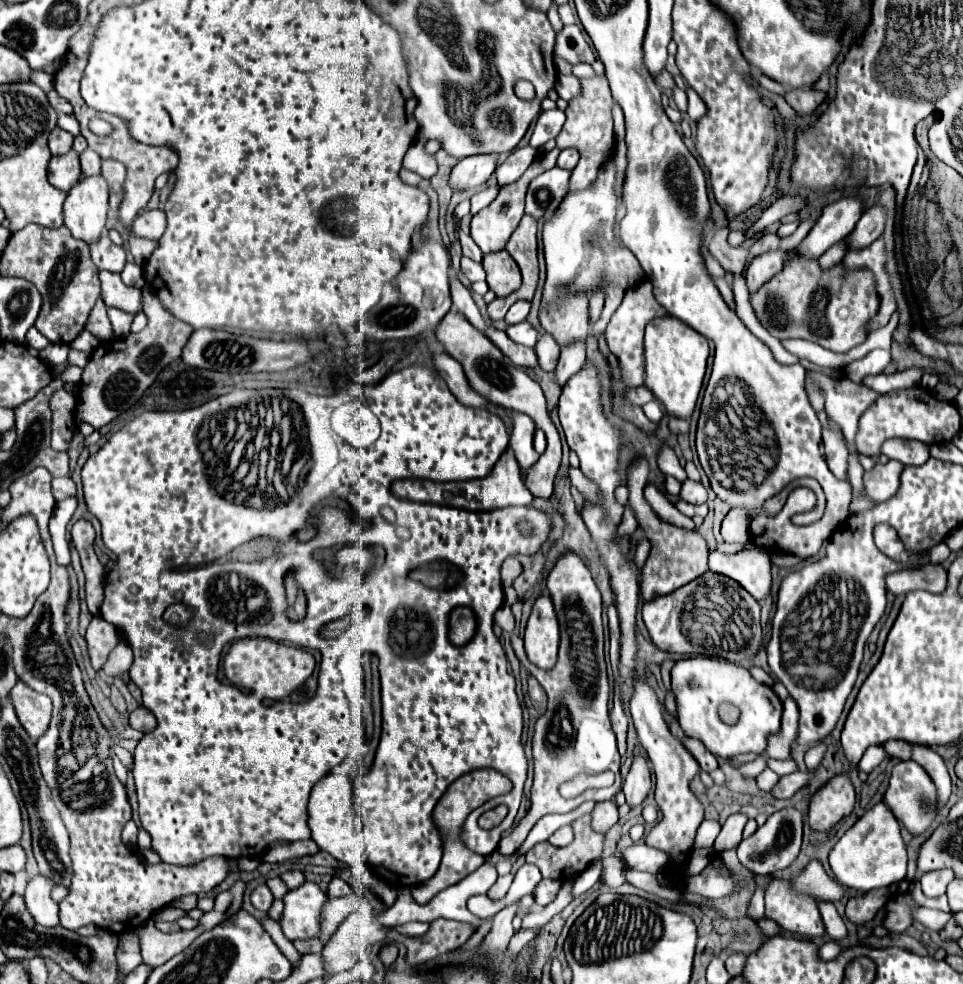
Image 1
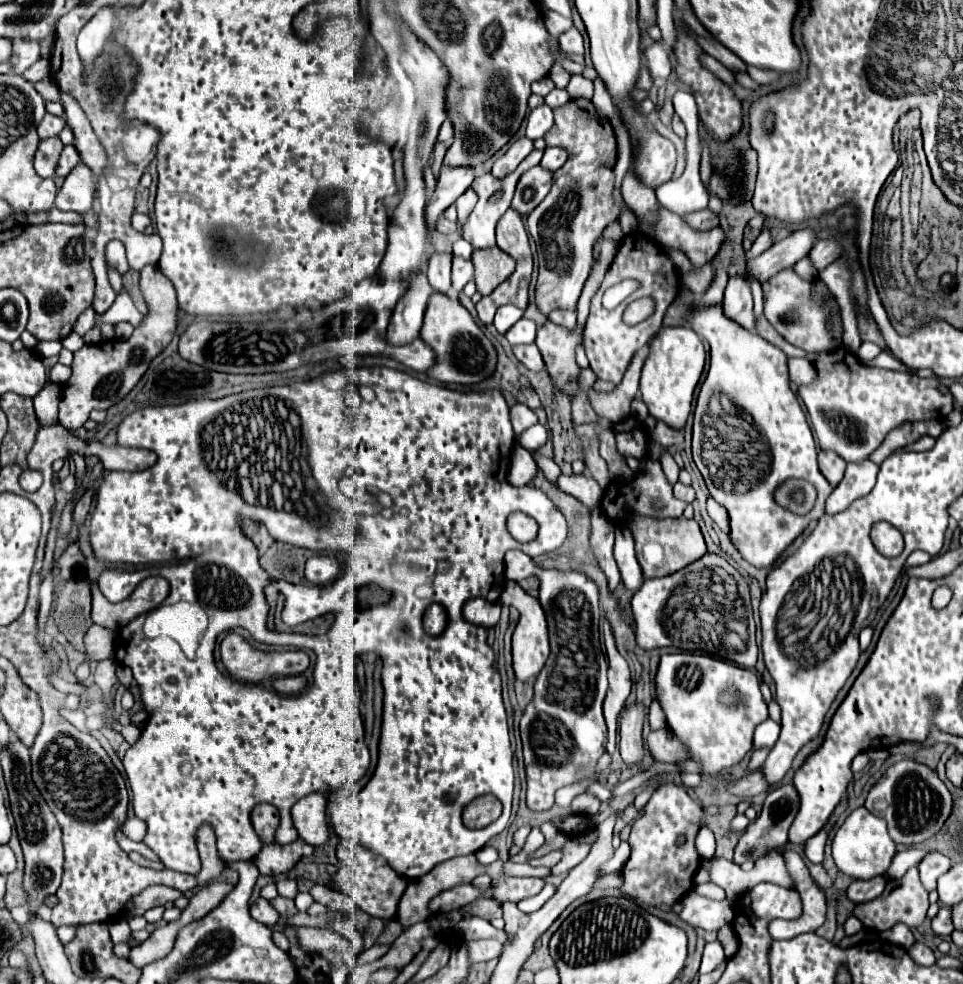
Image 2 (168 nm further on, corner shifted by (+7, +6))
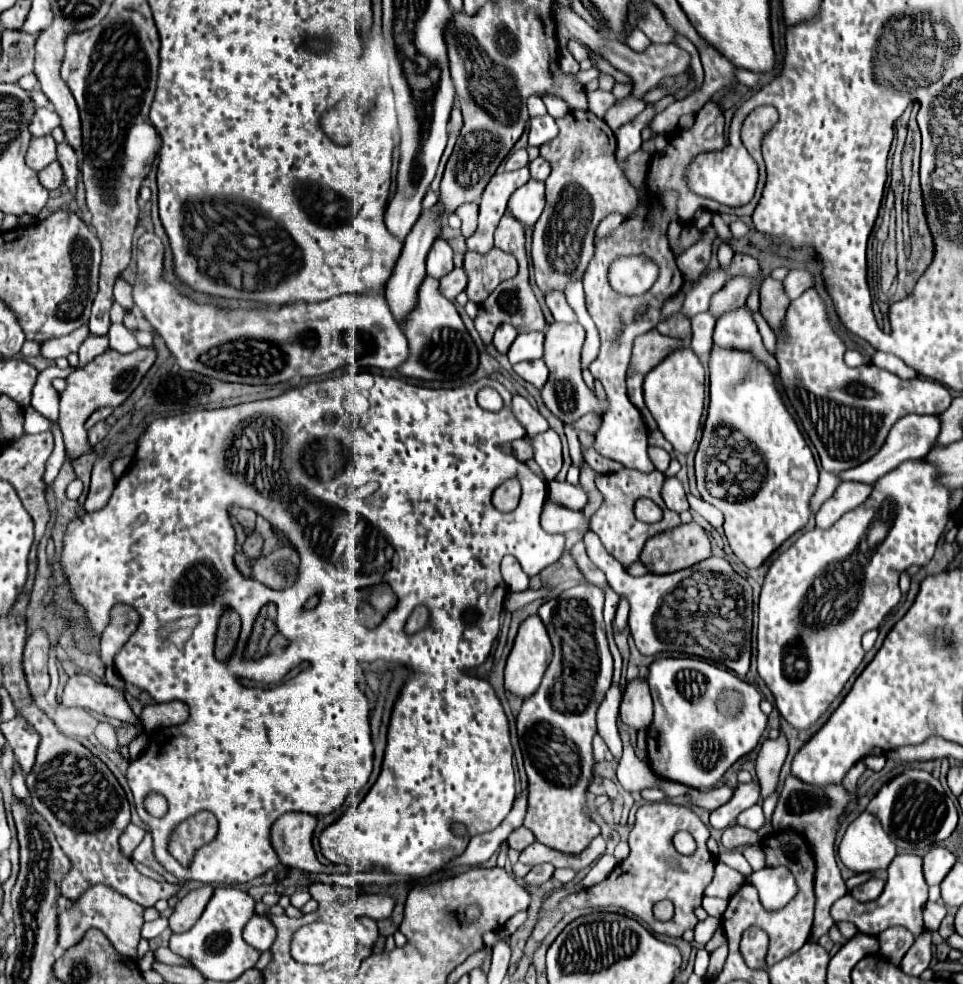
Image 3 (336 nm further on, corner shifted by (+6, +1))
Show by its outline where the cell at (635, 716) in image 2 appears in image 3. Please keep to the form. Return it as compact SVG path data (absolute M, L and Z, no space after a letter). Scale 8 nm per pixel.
M646 679L628 681L620 703L620 719L632 729L644 729L652 723L652 697Z

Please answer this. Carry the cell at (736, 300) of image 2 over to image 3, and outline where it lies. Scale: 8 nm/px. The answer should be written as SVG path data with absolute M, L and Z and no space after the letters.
M740 307L738 311L730 311L716 321L714 327L714 345L722 349L738 349L752 353L760 363L764 363L770 371L778 374L778 363L774 355L770 355L762 343L758 327L752 319L752 311L748 307Z

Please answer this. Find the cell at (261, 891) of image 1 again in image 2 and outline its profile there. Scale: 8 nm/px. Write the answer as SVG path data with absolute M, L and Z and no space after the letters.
M261 896L251 904L251 916L253 916L257 922L263 922L265 926L273 926L273 924L279 920L277 910L271 906L269 900L265 900L265 898L261 898Z

